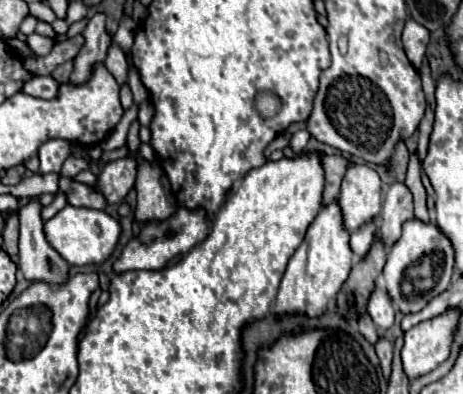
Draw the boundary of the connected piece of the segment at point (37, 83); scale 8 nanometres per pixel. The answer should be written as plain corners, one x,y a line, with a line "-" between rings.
37,75
23,85
23,93
31,95
31,97
39,97
39,99
51,99
51,97
55,97
57,87
59,87
59,83
53,77

